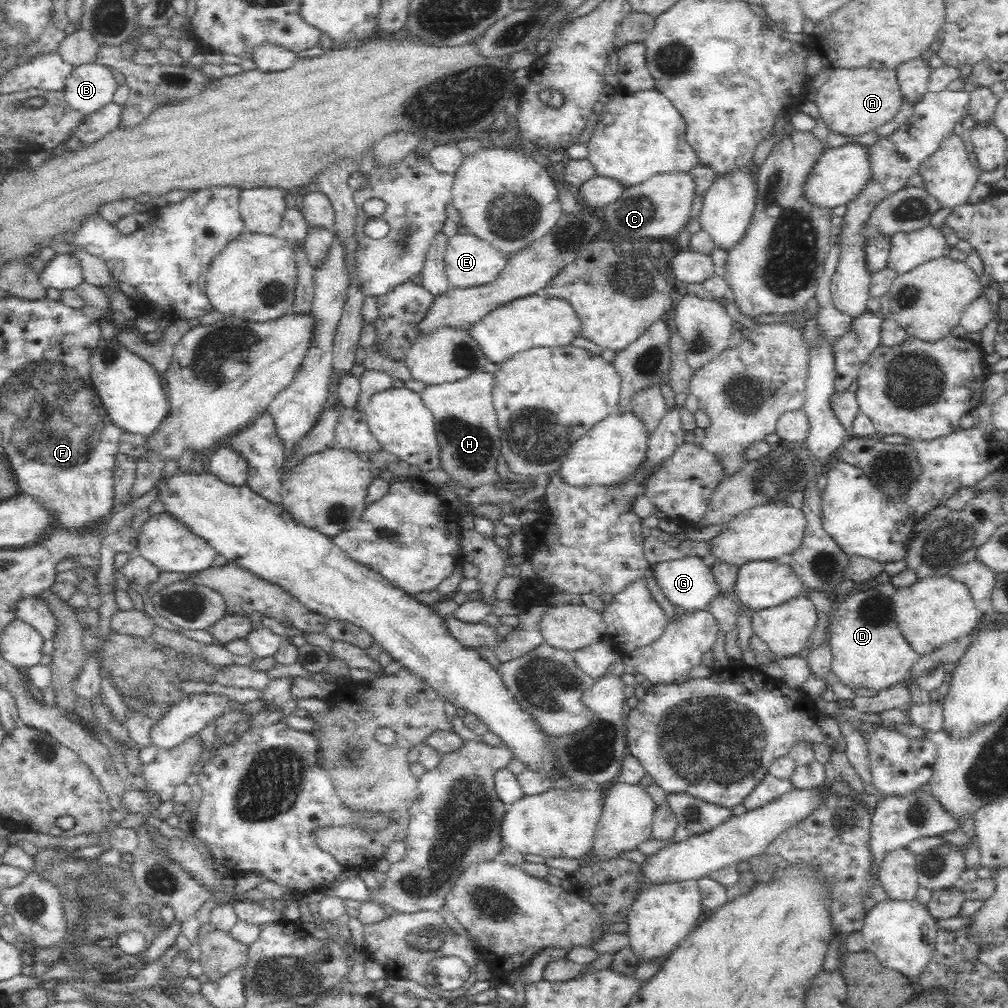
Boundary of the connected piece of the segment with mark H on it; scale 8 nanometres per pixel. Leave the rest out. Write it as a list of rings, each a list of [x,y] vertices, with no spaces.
[[[482,371],[452,383],[426,384],[420,392],[436,423],[442,468],[452,481],[462,487],[474,488],[499,482],[495,466],[496,459],[501,455],[501,432],[493,405],[492,388],[494,373]]]

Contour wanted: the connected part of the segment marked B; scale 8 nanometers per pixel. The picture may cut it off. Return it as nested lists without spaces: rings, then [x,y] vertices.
[[[80,64],[66,79],[62,97],[68,107],[85,117],[112,101],[118,86],[107,66]]]

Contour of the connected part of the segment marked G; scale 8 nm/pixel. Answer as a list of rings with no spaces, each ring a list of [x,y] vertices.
[[[687,556],[658,562],[651,569],[664,596],[672,604],[680,606],[686,611],[707,609],[709,602],[721,593],[715,576],[712,574],[711,565],[701,556]]]

